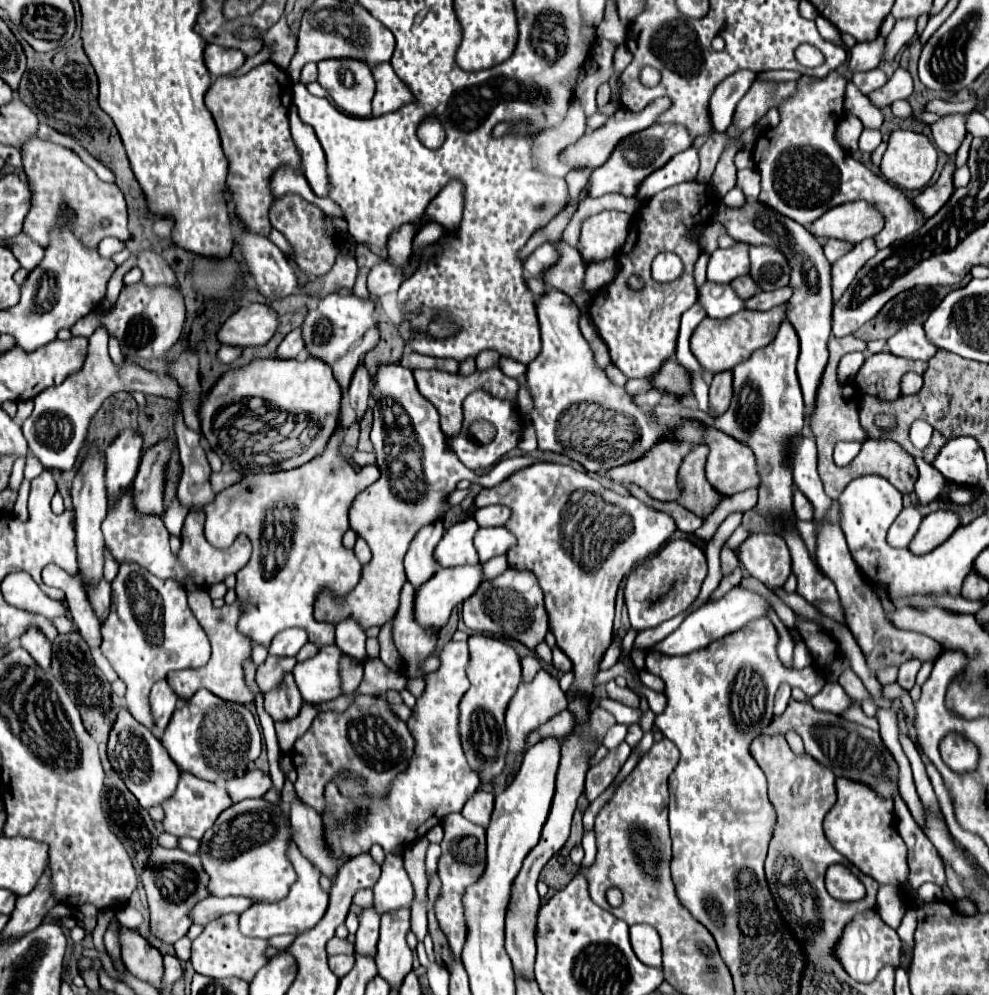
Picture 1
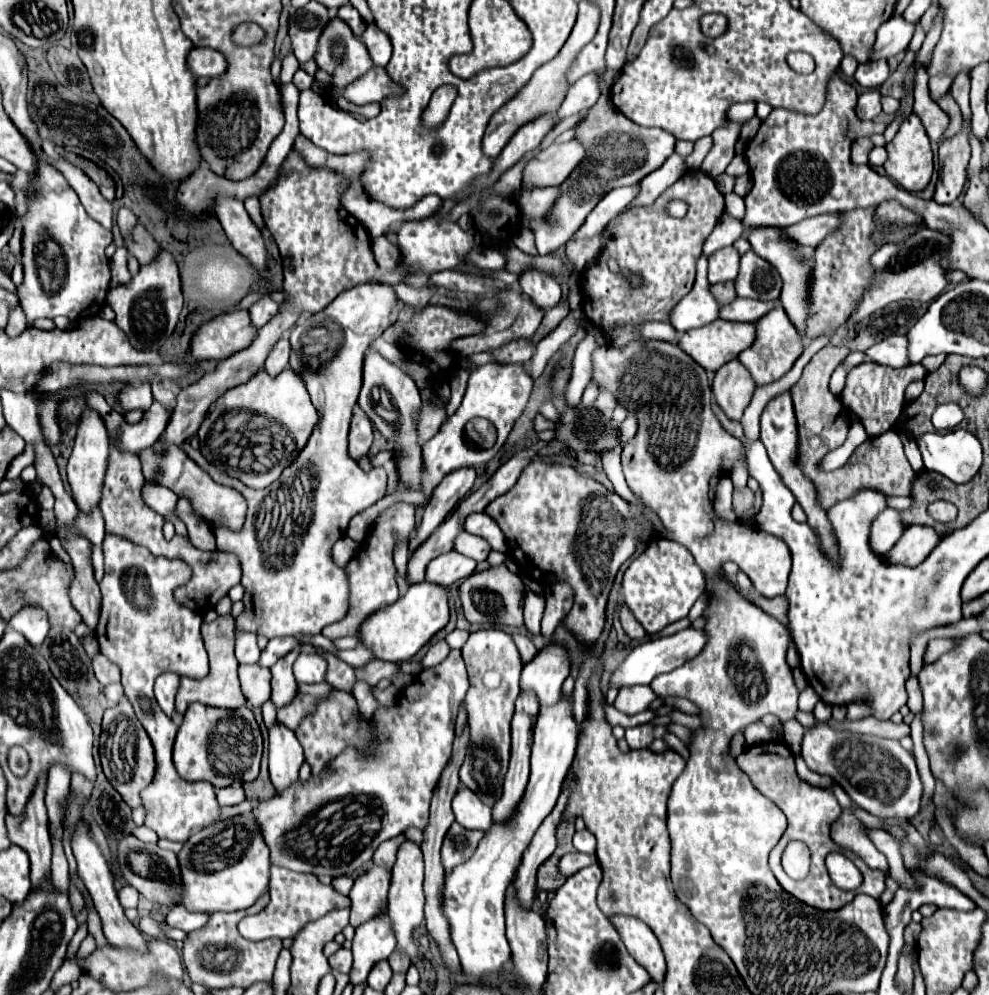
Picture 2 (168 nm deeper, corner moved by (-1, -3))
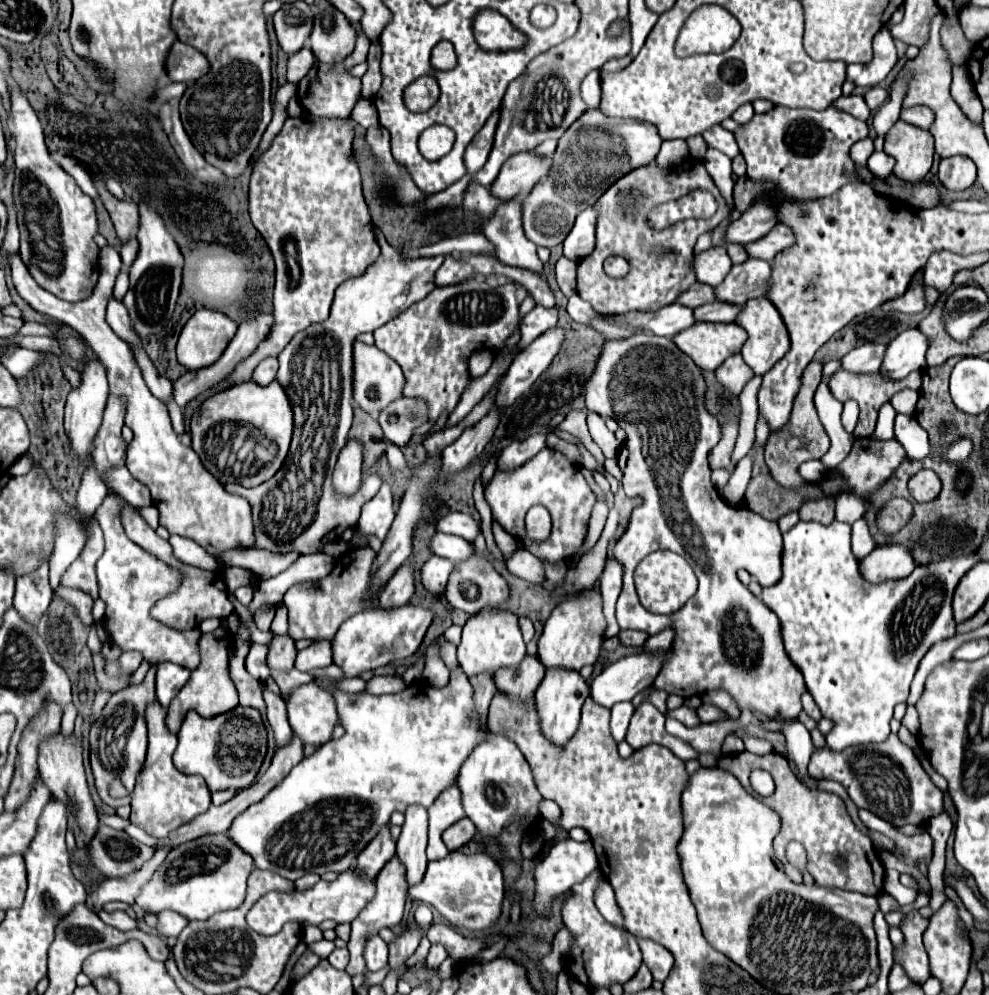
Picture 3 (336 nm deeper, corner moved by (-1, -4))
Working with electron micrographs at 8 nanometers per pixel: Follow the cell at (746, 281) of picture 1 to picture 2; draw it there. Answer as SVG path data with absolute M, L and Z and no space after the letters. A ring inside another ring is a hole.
M733 281L711 285L711 295L715 295L715 301L717 301L719 305L727 305L727 303L731 303L731 301L737 297L737 295L735 295L735 285L733 285Z

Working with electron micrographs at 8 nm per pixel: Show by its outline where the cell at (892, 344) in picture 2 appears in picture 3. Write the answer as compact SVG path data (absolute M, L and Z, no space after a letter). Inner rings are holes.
M863 344L841 358L843 370L857 372L857 374L879 372L885 358L885 350L887 350L887 344Z

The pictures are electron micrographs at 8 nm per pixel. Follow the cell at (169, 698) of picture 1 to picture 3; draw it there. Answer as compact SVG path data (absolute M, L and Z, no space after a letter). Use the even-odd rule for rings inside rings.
M163 662L157 666L157 700L163 708L167 708L171 704L171 700L179 694L179 690L185 686L185 682L189 680L191 670L173 664L173 662Z

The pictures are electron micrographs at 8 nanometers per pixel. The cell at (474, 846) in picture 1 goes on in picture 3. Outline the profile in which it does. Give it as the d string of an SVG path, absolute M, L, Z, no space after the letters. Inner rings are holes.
M469 818L459 820L459 824L453 824L451 828L447 828L443 832L443 842L449 848L449 852L457 852L461 846L465 846L469 840L473 840L473 836L477 834L475 824Z

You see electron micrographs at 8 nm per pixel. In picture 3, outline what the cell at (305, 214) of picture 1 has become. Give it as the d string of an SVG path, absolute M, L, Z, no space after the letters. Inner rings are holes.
M287 118L283 130L275 136L269 150L263 152L257 160L249 186L249 216L253 226L261 232L267 246L271 248L277 264L273 298L275 322L257 350L243 358L235 370L213 388L215 392L227 390L239 382L249 382L253 370L263 358L279 356L279 352L297 332L305 330L309 324L327 320L337 286L349 278L363 276L365 270L379 258L381 252L375 240L369 208L361 192L361 176L357 164L353 162L351 140L353 128L345 120L319 120L319 124L311 124L307 118Z

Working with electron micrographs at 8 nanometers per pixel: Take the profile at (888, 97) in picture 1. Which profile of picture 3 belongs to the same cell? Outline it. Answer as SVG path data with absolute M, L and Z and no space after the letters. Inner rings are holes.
M841 96L833 104L835 104L835 108L845 108L845 112L851 112L851 116L855 116L859 120L867 120L871 116L871 110L863 96Z

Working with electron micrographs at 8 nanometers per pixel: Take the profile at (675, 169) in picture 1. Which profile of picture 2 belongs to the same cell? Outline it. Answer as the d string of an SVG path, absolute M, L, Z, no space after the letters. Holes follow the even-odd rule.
M639 183L629 185L629 187L619 187L619 189L611 191L611 193L607 193L597 203L597 207L587 215L585 223L579 227L579 231L571 239L591 239L591 237L599 235L603 231L603 227L615 215L619 215L625 209L625 205L629 205L637 195L639 195Z

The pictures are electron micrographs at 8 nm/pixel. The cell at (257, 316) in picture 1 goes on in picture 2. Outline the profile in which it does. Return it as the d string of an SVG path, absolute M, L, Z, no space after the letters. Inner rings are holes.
M247 309L223 313L201 323L191 333L189 355L195 361L221 361L247 347L255 333Z

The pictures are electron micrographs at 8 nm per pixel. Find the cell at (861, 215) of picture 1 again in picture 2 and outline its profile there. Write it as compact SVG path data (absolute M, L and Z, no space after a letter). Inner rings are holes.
M825 213L811 219L803 219L803 223L795 223L789 229L785 229L787 239L795 239L799 245L811 245L817 247L829 233L833 233L839 227L839 215L837 213Z

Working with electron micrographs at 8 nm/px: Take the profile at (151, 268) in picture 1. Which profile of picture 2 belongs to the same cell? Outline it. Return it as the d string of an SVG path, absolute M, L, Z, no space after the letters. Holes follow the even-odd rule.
M139 223L131 229L131 235L125 237L125 247L133 257L139 259L141 265L153 261L157 257L157 253L159 253L159 245L153 239L153 235L147 233L145 227L139 225Z

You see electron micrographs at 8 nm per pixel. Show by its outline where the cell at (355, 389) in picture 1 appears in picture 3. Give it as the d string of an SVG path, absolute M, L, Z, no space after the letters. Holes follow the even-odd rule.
M349 440L341 450L333 472L333 484L337 492L347 496L351 492L357 492L361 484L361 464L363 464L363 442Z

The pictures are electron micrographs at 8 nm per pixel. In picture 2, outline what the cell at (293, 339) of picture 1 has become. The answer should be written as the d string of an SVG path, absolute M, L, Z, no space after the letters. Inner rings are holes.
M281 339L279 343L275 343L275 347L271 349L271 353L265 361L265 371L269 375L279 375L283 369L287 369L289 353L291 353L291 347L289 347L287 339Z

